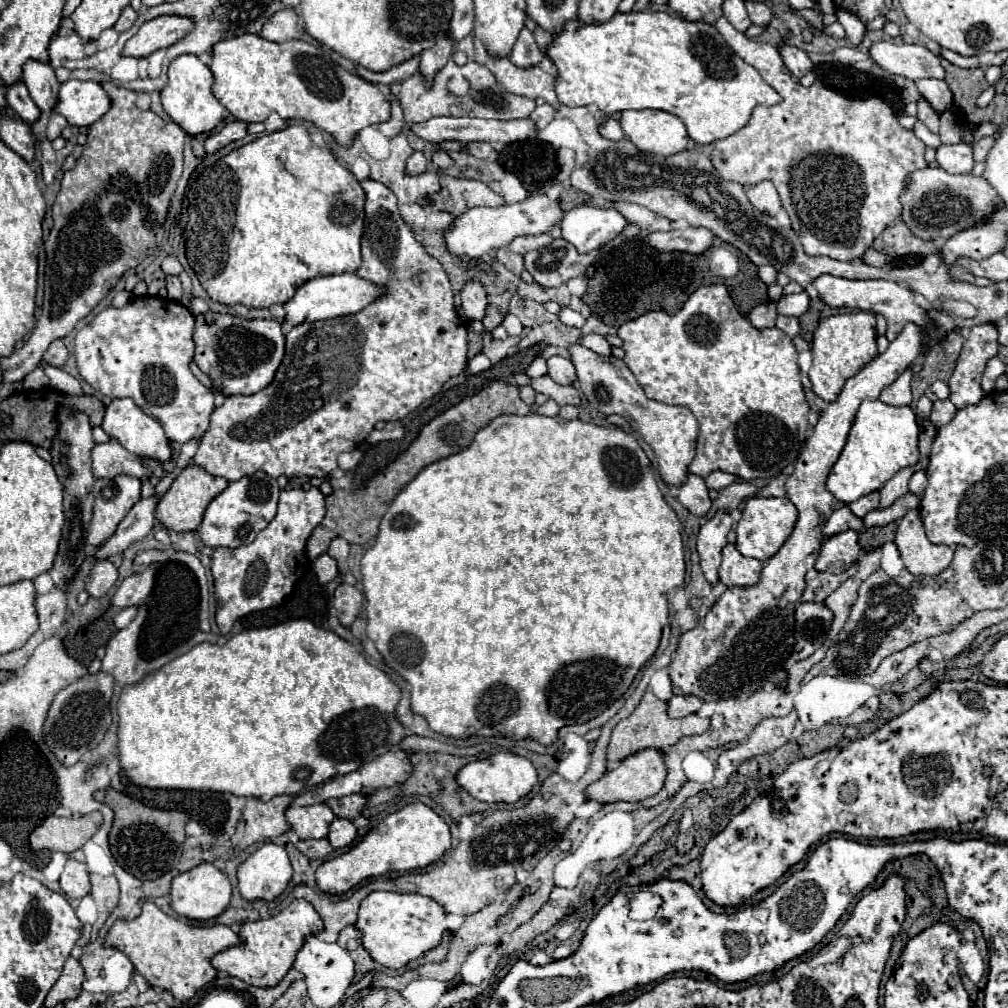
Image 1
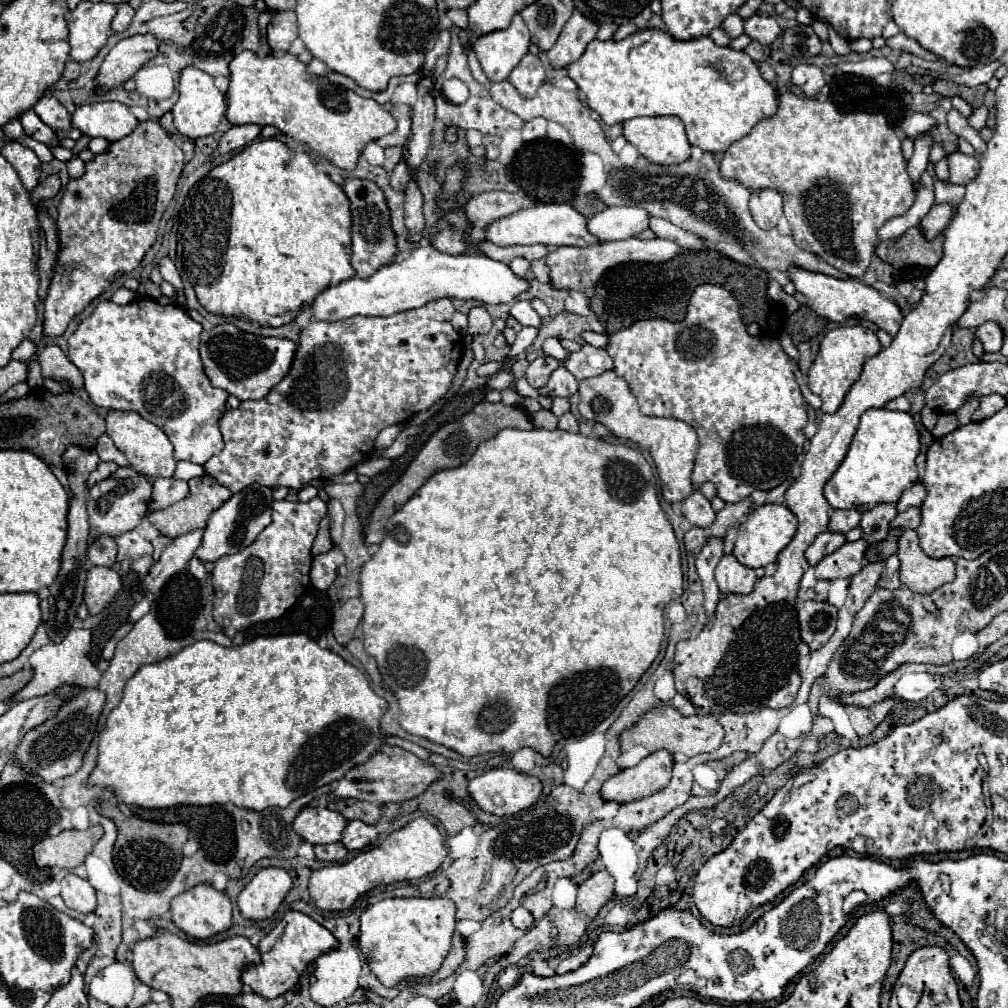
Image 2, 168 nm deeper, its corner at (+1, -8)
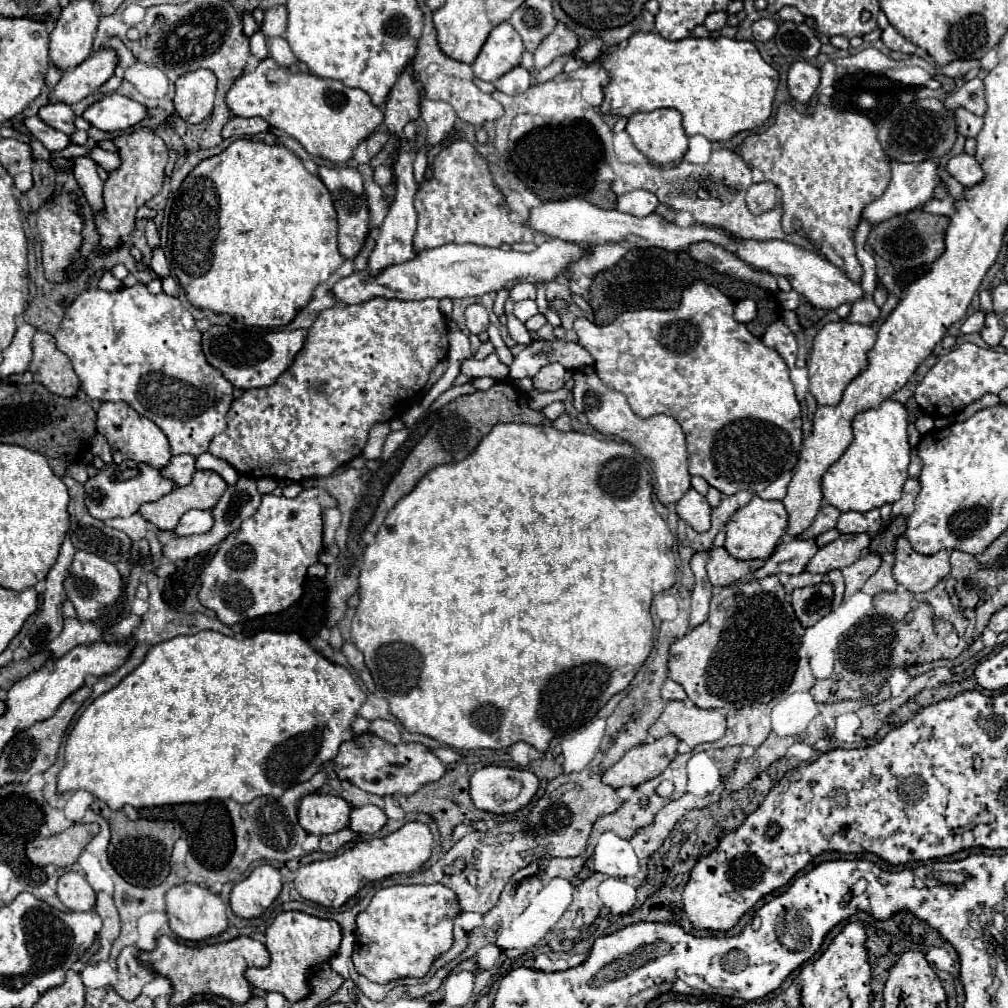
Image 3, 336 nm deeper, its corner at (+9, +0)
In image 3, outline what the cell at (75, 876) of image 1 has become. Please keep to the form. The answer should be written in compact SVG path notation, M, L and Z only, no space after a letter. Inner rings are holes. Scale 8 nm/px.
M73 870L65 872L57 880L57 896L71 912L87 912L95 906L95 892L87 884L83 874L77 874Z

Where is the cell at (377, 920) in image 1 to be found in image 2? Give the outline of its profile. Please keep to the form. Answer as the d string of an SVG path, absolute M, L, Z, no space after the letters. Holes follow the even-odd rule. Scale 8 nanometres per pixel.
M387 898L361 914L359 948L369 970L383 986L397 986L411 976L433 976L451 950L455 904L449 898Z

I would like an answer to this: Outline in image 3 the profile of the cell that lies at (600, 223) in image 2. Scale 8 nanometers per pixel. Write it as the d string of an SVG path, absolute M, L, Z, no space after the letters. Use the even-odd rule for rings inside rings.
M633 190L633 192L627 192L623 196L617 198L617 204L615 208L619 212L627 212L631 216L637 216L637 218L645 218L649 214L653 214L655 206L657 206L657 198L655 194L647 192L647 190Z

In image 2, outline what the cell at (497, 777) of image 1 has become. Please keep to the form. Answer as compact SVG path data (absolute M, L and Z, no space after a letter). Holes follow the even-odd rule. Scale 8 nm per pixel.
M495 768L469 782L469 794L477 806L495 816L511 816L533 804L541 796L541 782L517 770Z

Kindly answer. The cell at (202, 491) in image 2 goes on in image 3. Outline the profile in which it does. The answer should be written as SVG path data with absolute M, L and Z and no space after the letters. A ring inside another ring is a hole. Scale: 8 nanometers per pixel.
M199 470L189 486L175 488L157 502L143 504L139 514L159 530L173 530L185 512L213 508L225 490L227 482L219 474Z

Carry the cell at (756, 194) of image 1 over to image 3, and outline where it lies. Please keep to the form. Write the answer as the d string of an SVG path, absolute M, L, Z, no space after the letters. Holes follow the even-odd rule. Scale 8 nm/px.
M761 182L761 184L751 184L747 188L747 208L753 214L765 214L775 208L779 200L777 186L771 182Z

